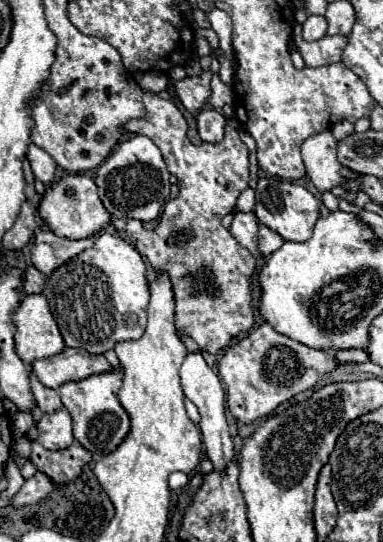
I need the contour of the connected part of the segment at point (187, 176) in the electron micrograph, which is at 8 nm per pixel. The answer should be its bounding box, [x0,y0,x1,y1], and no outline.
[121,93,255,355]

